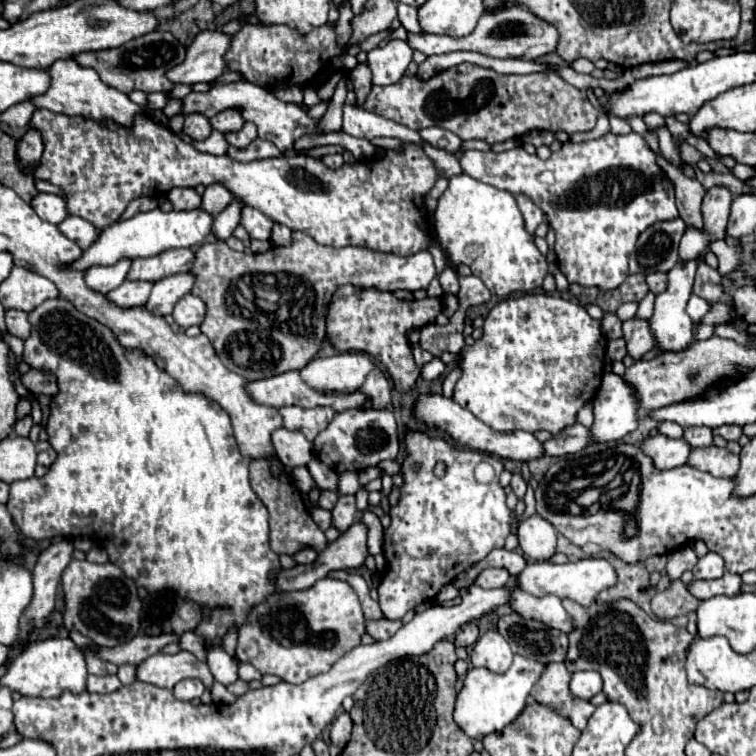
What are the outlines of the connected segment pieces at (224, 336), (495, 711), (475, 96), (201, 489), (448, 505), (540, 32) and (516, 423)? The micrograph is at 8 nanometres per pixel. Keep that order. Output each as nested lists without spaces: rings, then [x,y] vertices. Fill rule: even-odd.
[[[293,231],[291,245],[271,247],[267,253],[239,253],[233,251],[225,241],[213,241],[201,245],[195,257],[193,269],[197,275],[193,295],[201,297],[207,305],[205,323],[201,323],[201,331],[213,343],[223,365],[251,381],[269,379],[293,369],[303,369],[323,347],[327,337],[325,321],[327,309],[333,293],[341,285],[355,285],[361,289],[377,289],[377,291],[419,291],[427,289],[433,277],[437,275],[433,257],[429,251],[419,251],[411,257],[399,255],[379,255],[375,251],[363,251],[361,247],[325,247],[315,243],[309,235],[301,231]]]
[[[515,655],[513,665],[505,673],[493,673],[485,667],[469,669],[463,681],[463,689],[457,695],[457,703],[455,703],[457,725],[471,739],[483,739],[491,731],[501,731],[525,707],[525,699],[531,693],[533,685],[541,679],[543,671],[545,671],[543,663],[535,659],[527,659],[523,655]]]
[[[461,63],[455,67],[449,67],[445,71],[435,73],[431,79],[421,81],[417,77],[403,77],[393,85],[379,87],[373,85],[369,97],[363,103],[365,111],[377,113],[385,119],[391,119],[399,125],[405,125],[409,129],[423,129],[423,127],[443,127],[463,141],[467,139],[481,139],[489,145],[503,143],[507,139],[519,139],[529,131],[591,131],[595,127],[595,121],[599,117],[597,107],[573,85],[565,83],[557,73],[531,73],[531,75],[499,75],[491,69],[483,69],[471,63]]]
[[[57,297],[57,299],[43,301],[39,307],[35,307],[29,313],[29,323],[31,323],[31,335],[25,339],[23,361],[31,369],[41,369],[41,371],[55,375],[57,387],[59,387],[59,393],[53,395],[53,401],[49,405],[51,415],[45,425],[47,435],[49,435],[49,443],[51,443],[51,447],[55,447],[57,461],[49,467],[45,477],[33,476],[25,481],[11,483],[7,509],[13,517],[13,523],[21,529],[21,533],[25,537],[31,537],[37,541],[51,539],[57,535],[77,537],[79,533],[85,533],[85,531],[97,531],[95,537],[109,553],[109,561],[113,561],[117,567],[121,567],[121,571],[127,577],[131,577],[139,587],[145,587],[147,591],[173,589],[173,591],[179,591],[179,595],[183,595],[185,599],[191,599],[199,605],[209,605],[211,609],[223,607],[223,611],[213,611],[211,619],[201,621],[201,625],[195,629],[205,639],[205,643],[221,643],[221,639],[231,623],[235,623],[239,627],[245,621],[249,609],[255,603],[261,603],[267,595],[271,595],[275,591],[275,583],[269,579],[269,575],[281,567],[279,557],[269,547],[267,509],[263,507],[263,503],[259,501],[259,497],[253,493],[253,489],[249,485],[251,457],[241,455],[237,441],[233,437],[233,425],[231,425],[229,413],[225,409],[221,409],[213,399],[209,399],[201,393],[183,391],[183,387],[171,375],[167,375],[163,369],[159,369],[157,363],[145,351],[125,349],[107,325],[77,311],[75,305],[67,299]]]
[[[405,429],[403,443],[405,443],[405,459],[401,465],[401,475],[403,475],[401,497],[397,505],[389,509],[391,525],[383,533],[383,555],[387,567],[379,583],[379,605],[387,619],[401,619],[409,609],[415,609],[415,605],[429,603],[431,599],[435,599],[445,585],[457,579],[457,575],[469,571],[479,561],[483,561],[491,549],[503,547],[511,531],[511,509],[507,507],[505,491],[499,485],[503,463],[497,457],[471,449],[455,449],[441,437],[429,437],[427,433],[413,429]],[[485,459],[495,467],[495,479],[487,485],[475,481],[473,477],[475,465]],[[437,461],[443,461],[447,465],[447,473],[441,479],[433,475],[433,467],[435,467],[433,463]],[[415,463],[421,463],[417,473],[415,473]]]
[[[505,5],[491,11],[485,11],[485,15],[479,19],[475,31],[467,37],[443,37],[443,35],[409,35],[409,45],[413,49],[419,49],[425,55],[443,55],[451,51],[477,51],[489,57],[499,59],[529,59],[535,61],[537,57],[543,57],[547,53],[553,53],[559,43],[559,31],[533,15],[531,11],[519,7],[519,5]]]
[[[551,293],[513,295],[489,311],[483,325],[483,337],[459,351],[461,361],[457,361],[457,367],[461,367],[461,377],[455,385],[453,401],[469,409],[495,431],[523,429],[535,433],[547,429],[559,435],[563,429],[577,423],[577,411],[597,395],[605,353],[607,341],[601,331],[601,321],[589,317],[583,305]]]

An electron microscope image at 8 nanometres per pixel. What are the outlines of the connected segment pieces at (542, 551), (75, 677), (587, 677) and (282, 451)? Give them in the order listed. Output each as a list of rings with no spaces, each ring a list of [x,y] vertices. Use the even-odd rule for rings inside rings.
[[[535,513],[519,523],[519,547],[533,561],[547,561],[555,553],[555,533],[555,527]]]
[[[69,637],[51,638],[39,643],[29,643],[17,657],[13,657],[5,675],[1,677],[1,685],[29,697],[59,697],[65,689],[69,689],[71,693],[85,691],[85,679],[87,667],[83,651]]]
[[[579,671],[571,679],[571,693],[581,699],[591,699],[603,689],[603,679],[597,671]]]
[[[285,427],[271,433],[271,441],[277,457],[285,465],[285,469],[293,469],[299,465],[307,465],[313,459],[313,443],[305,439],[299,431],[289,431]]]

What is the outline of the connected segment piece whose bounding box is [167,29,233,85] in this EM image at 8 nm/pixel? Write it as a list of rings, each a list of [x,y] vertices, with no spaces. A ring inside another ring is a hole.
[[[203,31],[193,43],[187,47],[187,59],[167,75],[175,79],[175,83],[211,83],[219,75],[227,73],[229,67],[225,63],[225,53],[231,47],[233,37],[223,31]]]

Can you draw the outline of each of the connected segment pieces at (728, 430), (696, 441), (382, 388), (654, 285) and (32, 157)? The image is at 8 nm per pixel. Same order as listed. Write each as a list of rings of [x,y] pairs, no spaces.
[[[723,425],[723,427],[713,429],[713,433],[721,435],[727,441],[737,441],[741,437],[741,427],[737,427],[737,425]]]
[[[685,427],[683,439],[687,443],[691,443],[691,447],[707,447],[707,445],[711,445],[713,433],[709,427]]]
[[[375,367],[369,373],[369,377],[365,379],[365,383],[361,387],[363,387],[363,391],[367,391],[367,395],[371,395],[371,403],[367,403],[367,407],[375,407],[375,409],[389,407],[389,403],[391,403],[391,383],[379,367]]]
[[[651,273],[651,275],[647,275],[647,285],[653,293],[663,293],[667,289],[667,275],[665,273]]]
[[[29,129],[23,139],[17,143],[17,155],[19,155],[19,161],[23,167],[29,167],[29,165],[35,165],[41,155],[43,155],[43,137],[37,129]]]

